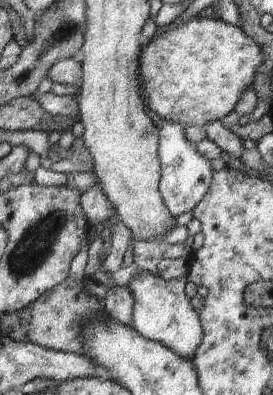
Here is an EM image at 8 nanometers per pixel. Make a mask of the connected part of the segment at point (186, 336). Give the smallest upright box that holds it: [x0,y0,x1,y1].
[126,270,204,364]

